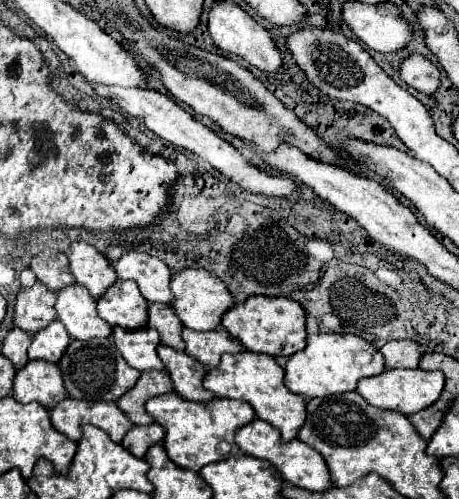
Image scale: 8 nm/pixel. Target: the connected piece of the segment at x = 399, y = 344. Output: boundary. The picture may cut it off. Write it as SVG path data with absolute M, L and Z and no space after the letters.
M388 341L380 353L386 359L386 367L388 369L396 369L396 367L404 367L404 369L416 369L422 357L420 345L414 341Z

